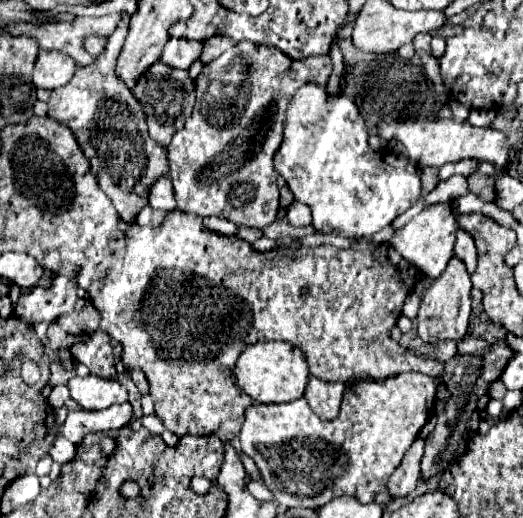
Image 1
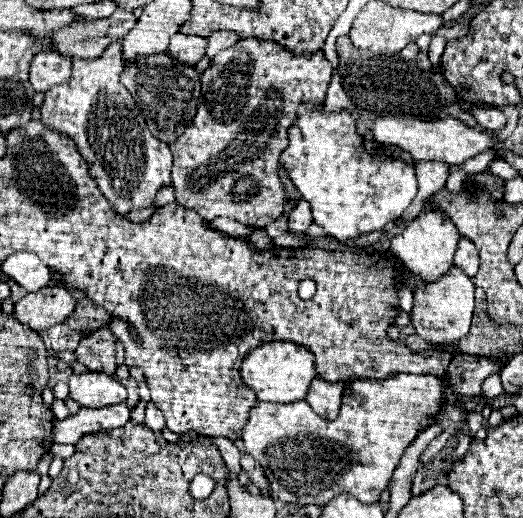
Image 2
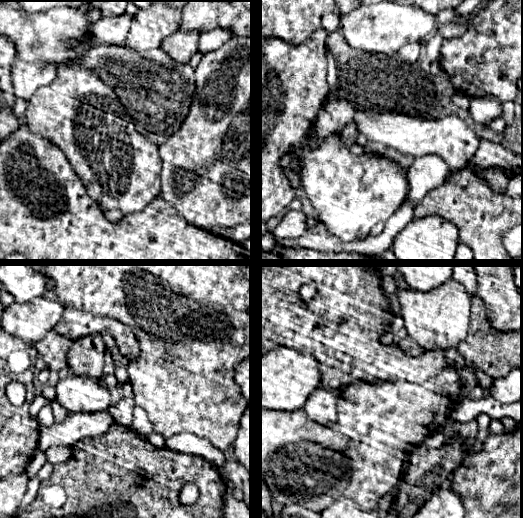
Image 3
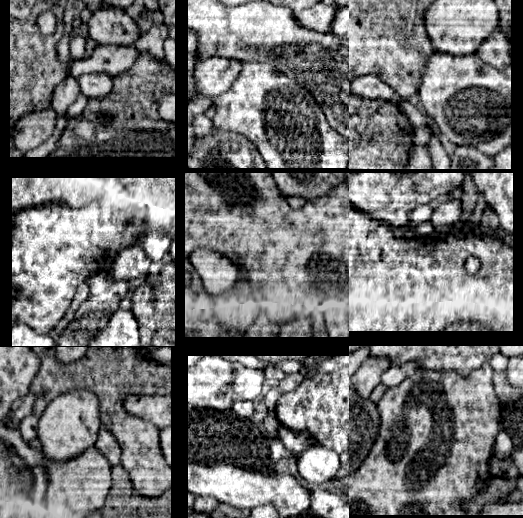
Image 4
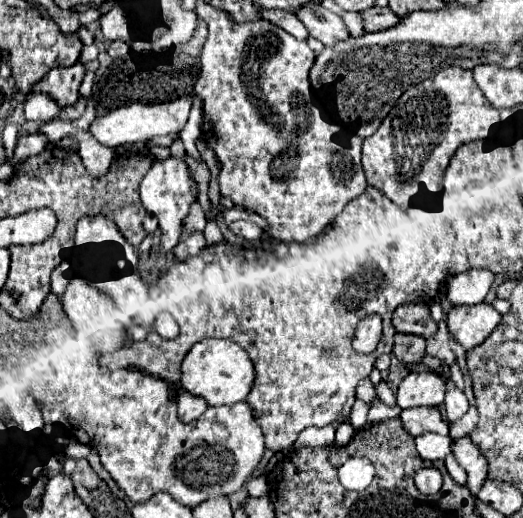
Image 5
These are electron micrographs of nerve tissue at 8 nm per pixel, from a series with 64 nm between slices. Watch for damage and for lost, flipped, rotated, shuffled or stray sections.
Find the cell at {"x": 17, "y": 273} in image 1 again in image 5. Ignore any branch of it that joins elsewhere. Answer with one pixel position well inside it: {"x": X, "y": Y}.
{"x": 469, "y": 288}

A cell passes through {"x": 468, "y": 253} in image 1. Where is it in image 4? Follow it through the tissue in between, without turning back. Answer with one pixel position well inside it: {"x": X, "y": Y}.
{"x": 108, "y": 446}

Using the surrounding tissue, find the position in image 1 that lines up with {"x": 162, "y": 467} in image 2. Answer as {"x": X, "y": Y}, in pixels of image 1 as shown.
{"x": 162, "y": 467}

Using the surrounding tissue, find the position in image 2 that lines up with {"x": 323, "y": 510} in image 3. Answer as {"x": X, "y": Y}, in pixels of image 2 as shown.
{"x": 326, "y": 503}

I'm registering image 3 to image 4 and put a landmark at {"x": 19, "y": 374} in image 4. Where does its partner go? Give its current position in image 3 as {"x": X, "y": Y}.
{"x": 376, "y": 200}

